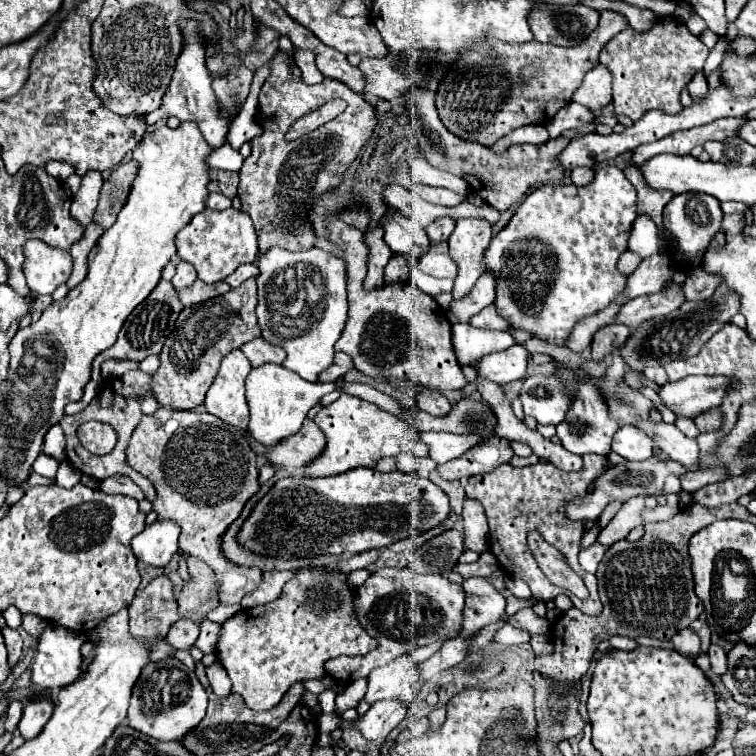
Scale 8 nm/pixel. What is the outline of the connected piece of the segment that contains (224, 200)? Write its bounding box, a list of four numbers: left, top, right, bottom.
[208,193,232,209]

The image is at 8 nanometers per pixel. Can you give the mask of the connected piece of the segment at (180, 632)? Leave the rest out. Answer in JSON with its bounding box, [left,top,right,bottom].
[166,619,198,649]

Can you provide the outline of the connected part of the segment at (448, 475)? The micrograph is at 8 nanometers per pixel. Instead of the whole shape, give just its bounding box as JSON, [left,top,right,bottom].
[436,437,514,481]

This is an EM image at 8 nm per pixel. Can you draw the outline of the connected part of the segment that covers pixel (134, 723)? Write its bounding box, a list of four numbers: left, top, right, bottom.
[128,659,208,741]

